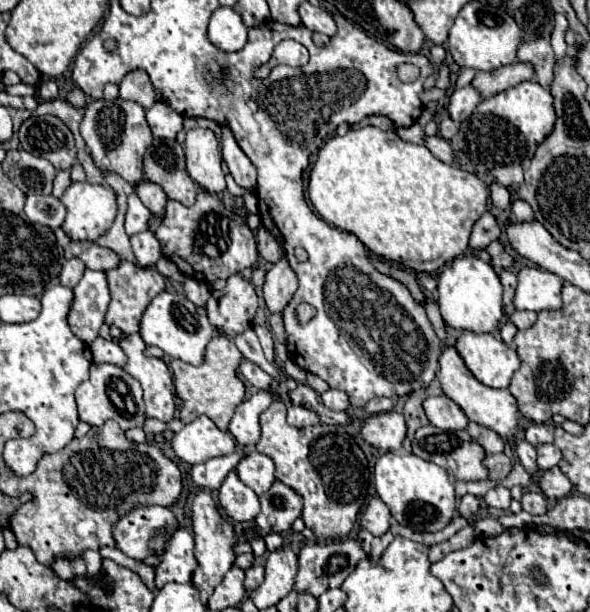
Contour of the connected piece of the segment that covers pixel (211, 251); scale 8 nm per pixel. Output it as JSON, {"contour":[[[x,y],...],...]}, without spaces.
{"contour":[[[207,191],[197,193],[197,203],[185,207],[177,201],[167,203],[167,213],[161,225],[155,229],[155,237],[161,243],[163,255],[173,261],[185,275],[201,281],[213,283],[215,279],[227,279],[257,261],[257,245],[245,219],[229,209],[217,195]]]}

